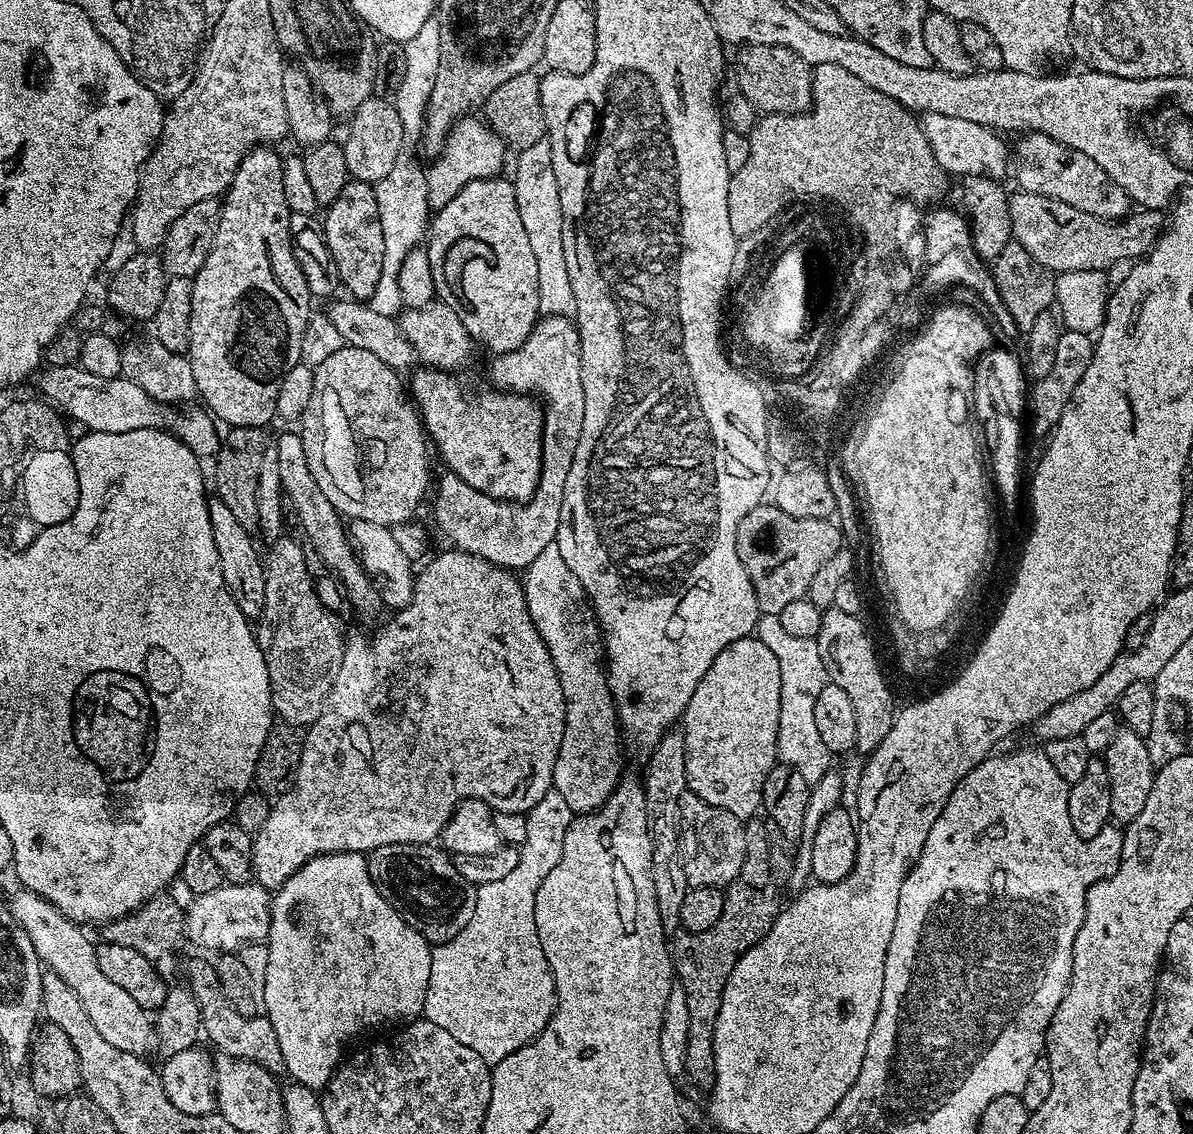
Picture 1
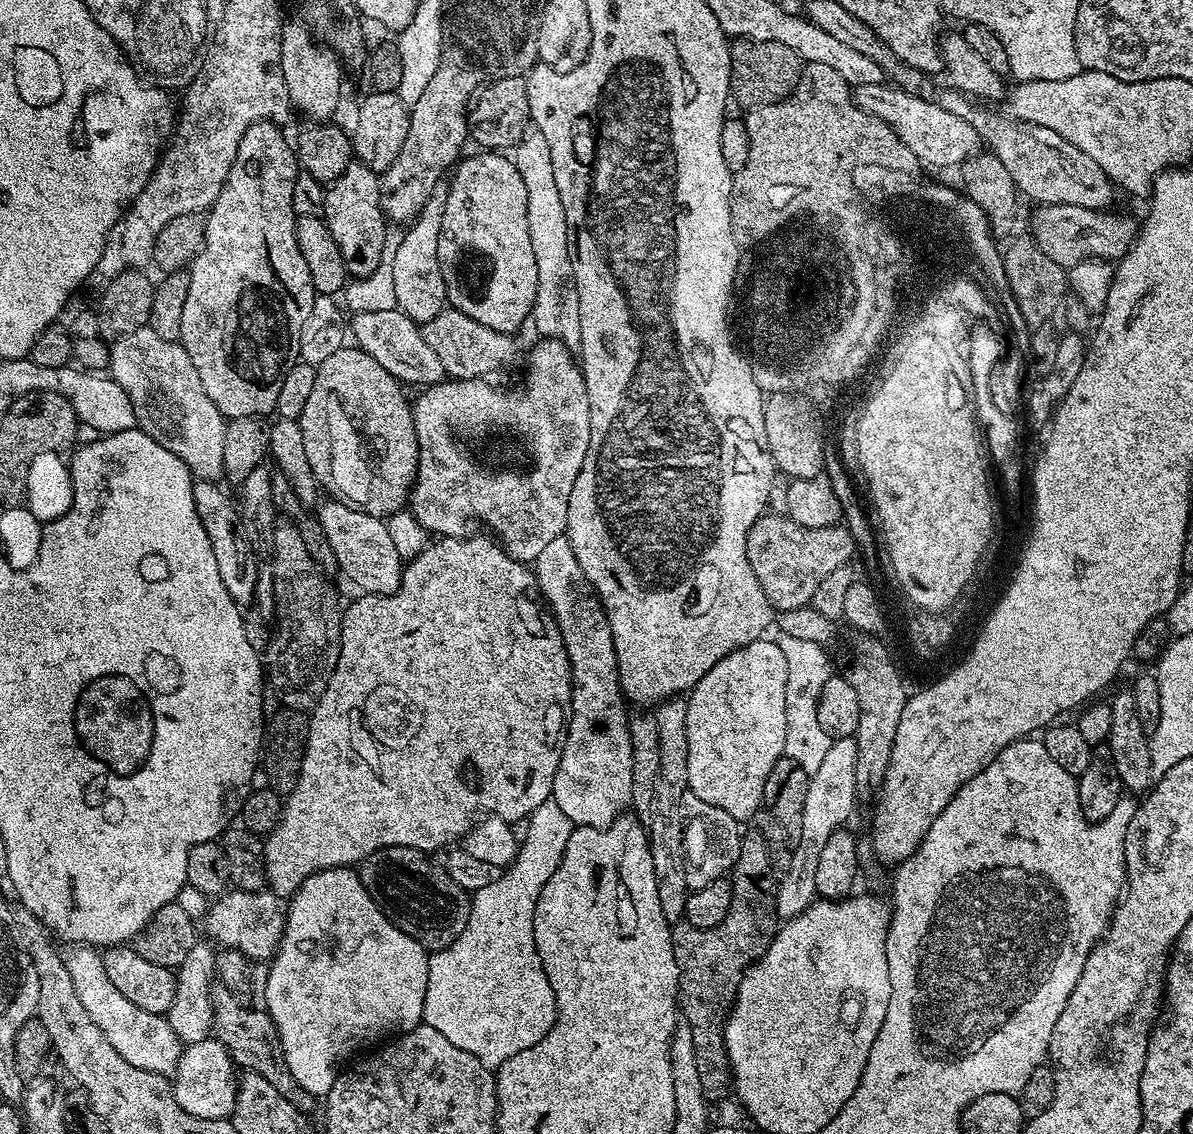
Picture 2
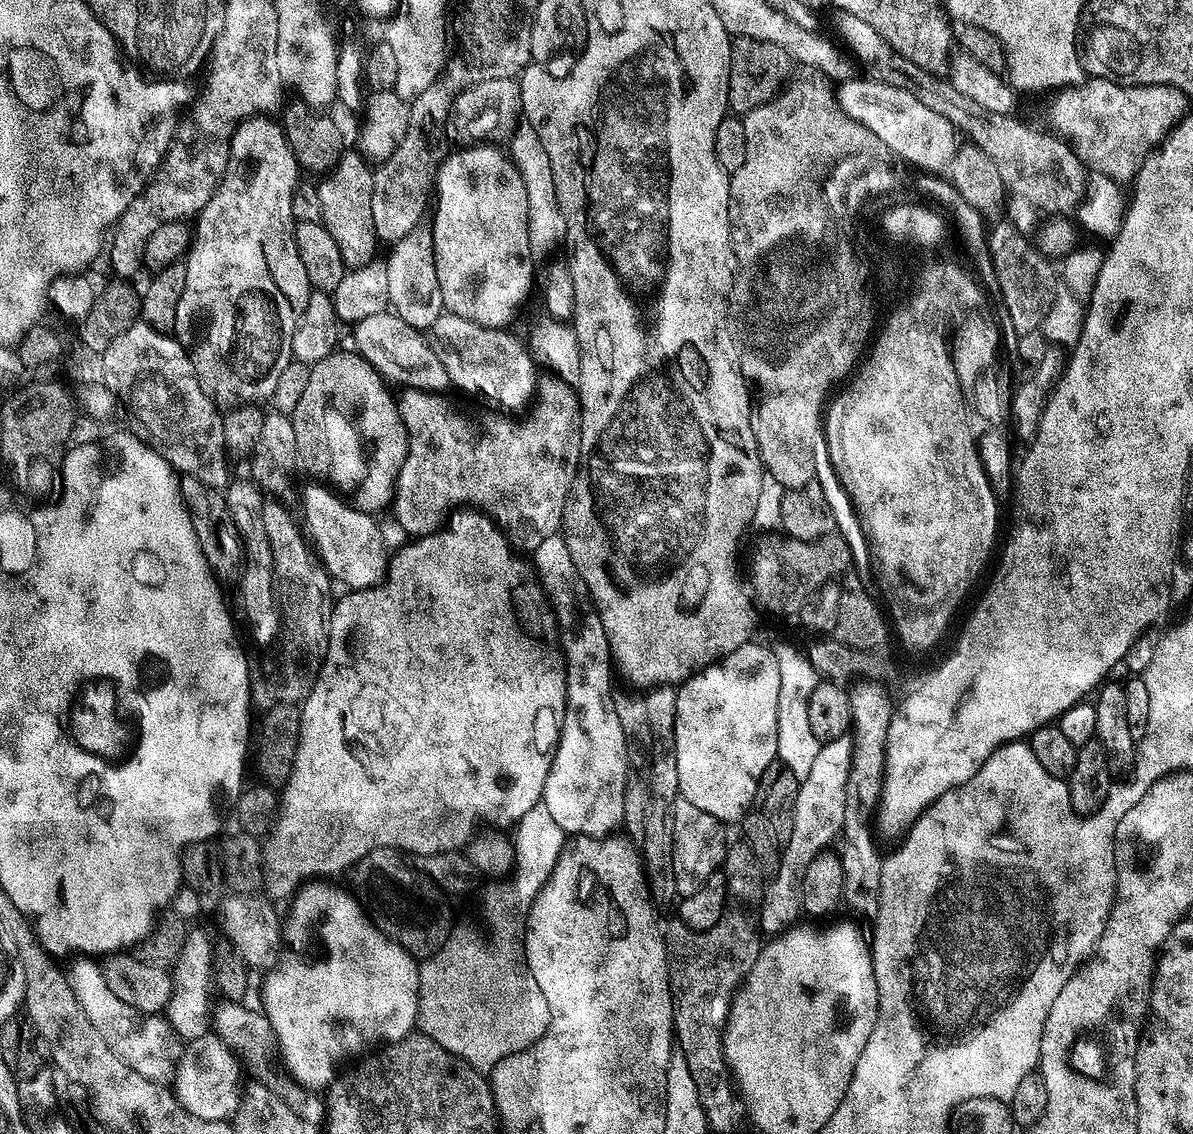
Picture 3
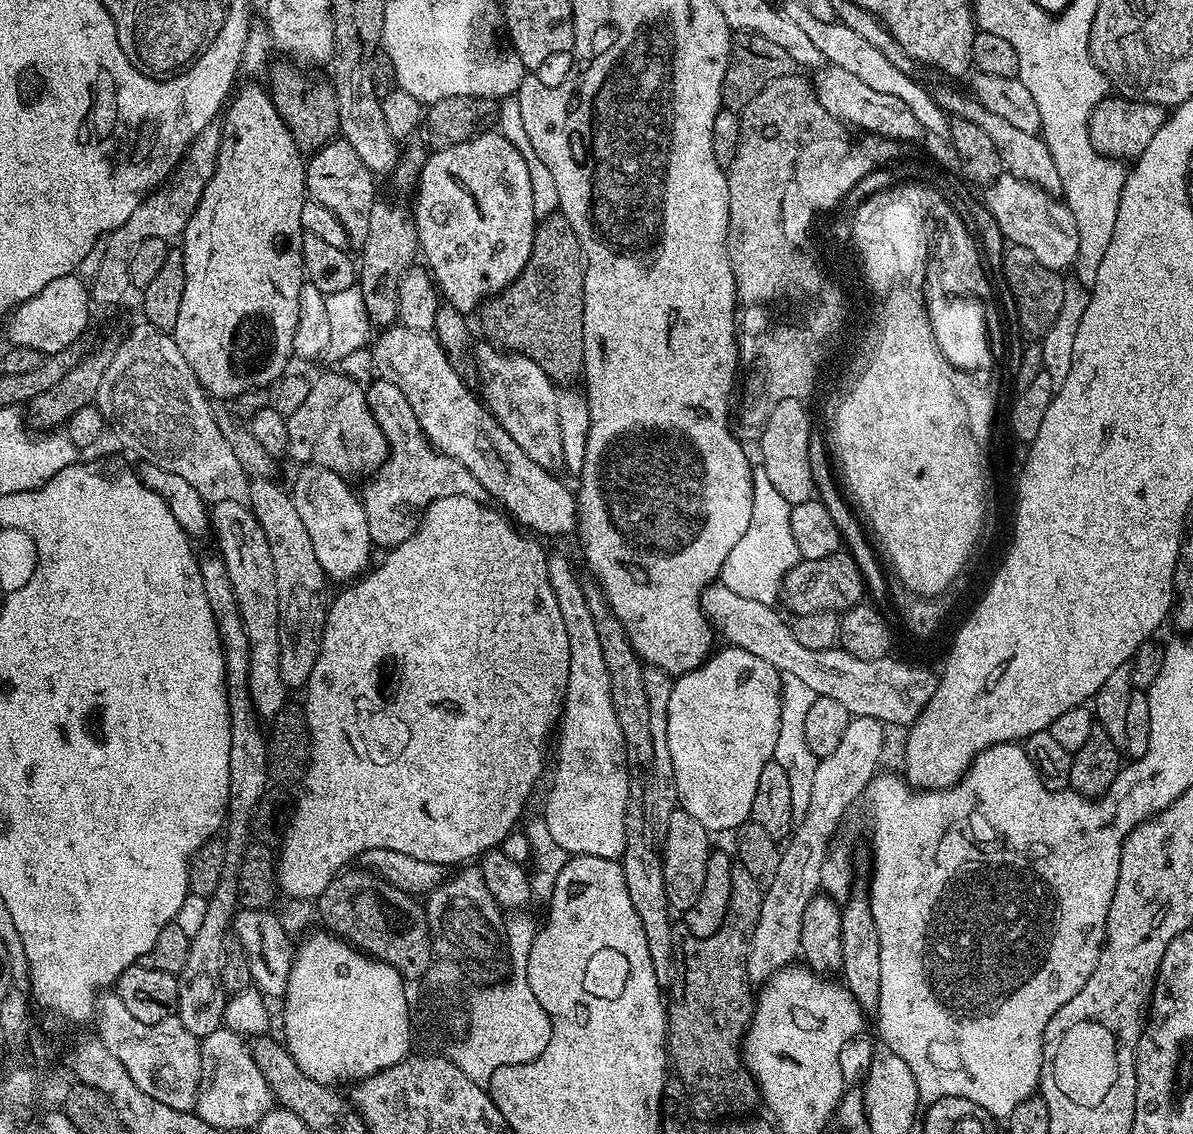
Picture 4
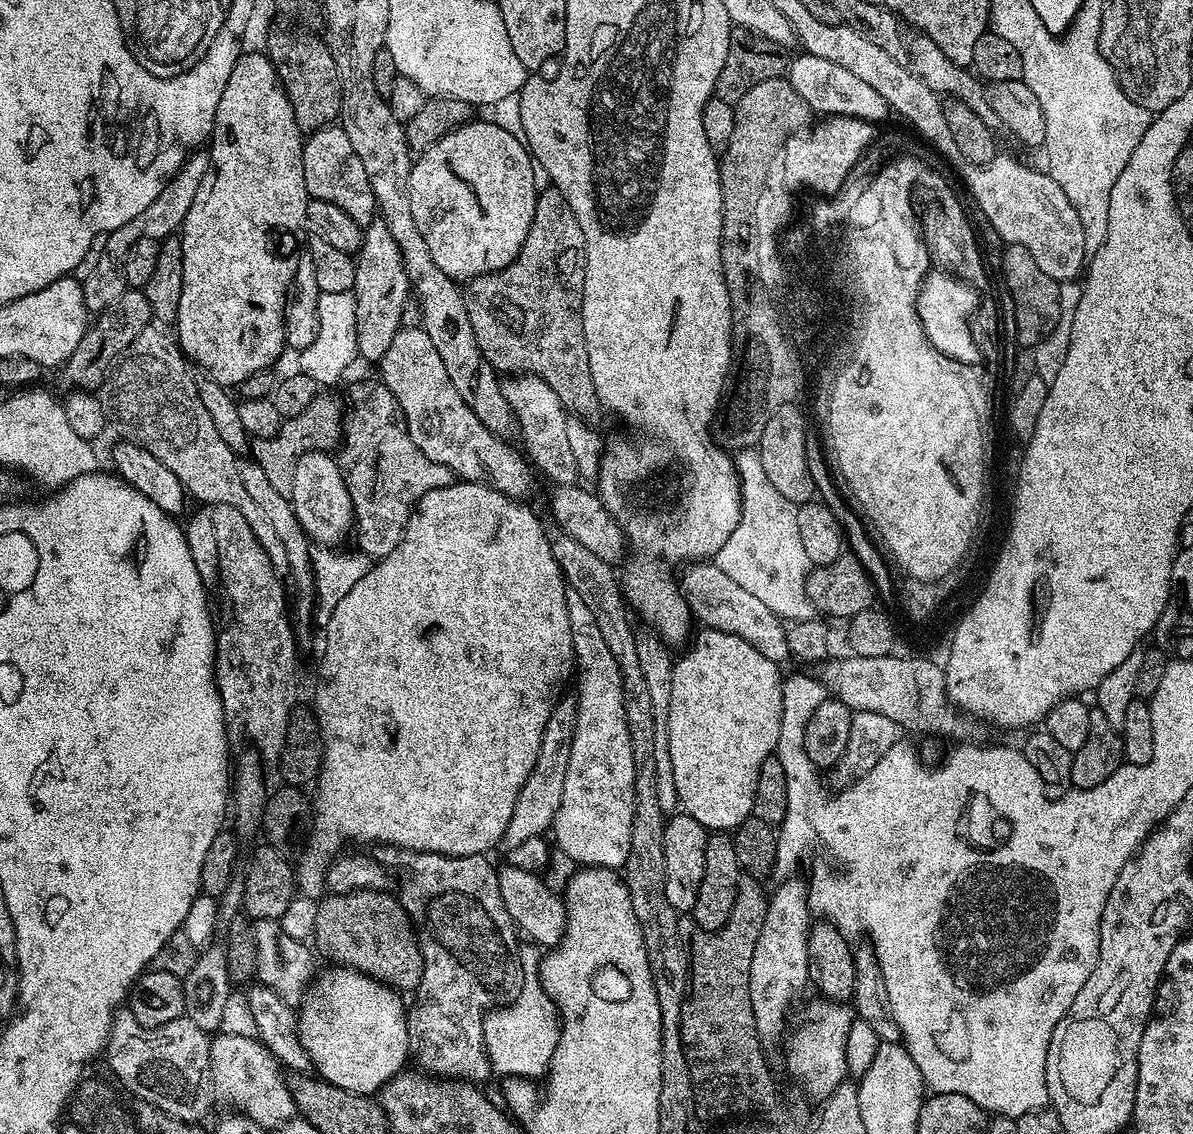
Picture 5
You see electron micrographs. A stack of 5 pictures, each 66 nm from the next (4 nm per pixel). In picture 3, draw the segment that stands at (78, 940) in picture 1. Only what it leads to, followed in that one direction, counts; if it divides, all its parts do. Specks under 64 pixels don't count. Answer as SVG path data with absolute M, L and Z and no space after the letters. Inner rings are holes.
M90 958L81 961L73 968L72 974L70 972L70 983L86 1018L90 1018L90 1026L94 1026L94 1030L106 1038L110 1050L114 1050L114 1054L118 1054L118 1058L122 1058L130 1070L138 1070L142 1078L154 1084L171 1085L176 1078L180 1056L185 1050L179 1034L163 1015L139 1012L126 1006L126 1002L122 1002L122 998L116 997L110 991L110 986L106 986L101 965Z

